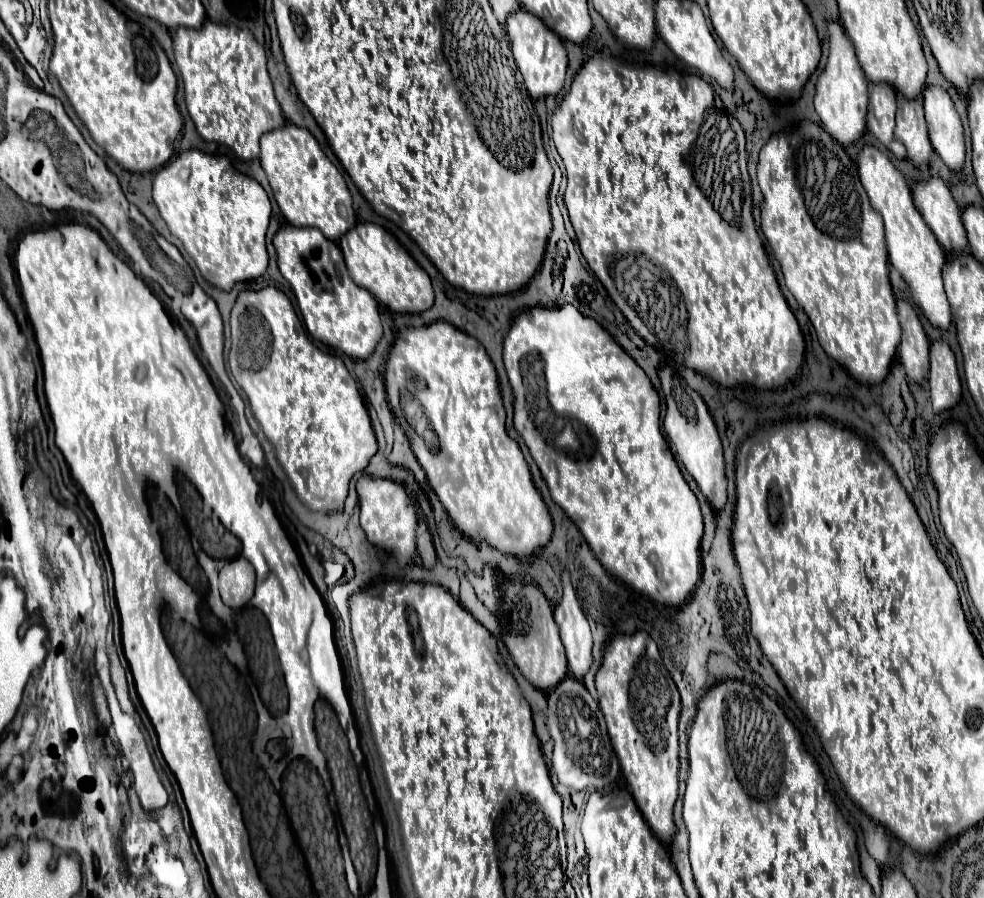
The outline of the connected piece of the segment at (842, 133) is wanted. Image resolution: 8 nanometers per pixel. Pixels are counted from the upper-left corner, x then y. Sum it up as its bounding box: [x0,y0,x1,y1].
[815,21,867,145]

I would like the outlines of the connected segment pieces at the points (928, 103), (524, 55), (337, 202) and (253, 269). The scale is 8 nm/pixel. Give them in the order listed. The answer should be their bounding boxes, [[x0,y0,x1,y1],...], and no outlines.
[[923,85,965,171],[507,9,567,99],[261,121,355,241],[153,149,271,291]]

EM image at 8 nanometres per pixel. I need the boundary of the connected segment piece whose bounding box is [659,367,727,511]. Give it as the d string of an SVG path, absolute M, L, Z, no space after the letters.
M665 367L659 371L659 379L661 379L661 389L663 389L663 395L665 395L665 405L667 405L667 413L665 413L665 419L663 419L663 427L665 427L665 433L671 441L671 445L677 449L687 473L697 481L701 493L709 499L709 503L721 511L725 507L725 501L727 501L727 481L725 481L725 461L723 461L723 445L721 445L721 439L719 439L719 431L707 411L707 405L697 401L699 409L689 417L685 417L675 399L673 399L673 375L675 371Z

